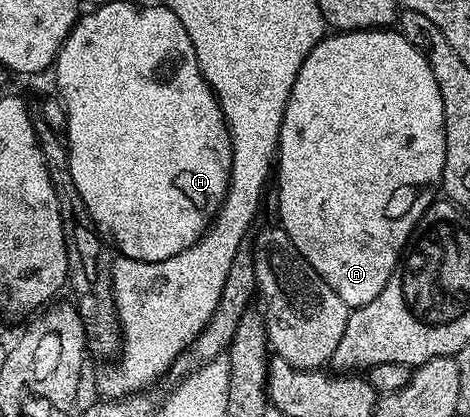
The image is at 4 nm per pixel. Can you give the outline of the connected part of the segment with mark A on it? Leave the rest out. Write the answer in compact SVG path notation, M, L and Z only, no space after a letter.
M387 28L382 32L331 32L319 42L313 52L305 58L297 80L293 80L293 92L287 101L287 114L281 124L279 148L277 151L277 182L279 178L279 219L278 225L289 236L291 243L309 260L309 264L345 300L348 308L364 306L385 288L389 276L401 261L401 255L412 234L419 226L419 218L436 201L437 191L443 181L443 161L445 160L445 136L443 130L443 101L437 88L437 80L427 67L425 56L417 52L413 44L404 40L403 35Z

